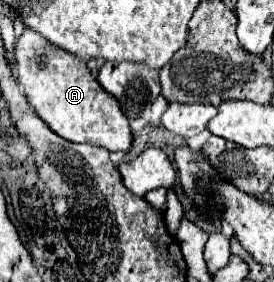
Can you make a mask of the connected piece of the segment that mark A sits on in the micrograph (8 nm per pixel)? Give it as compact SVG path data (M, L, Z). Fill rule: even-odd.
M25 29L17 49L17 81L35 115L57 135L71 143L89 143L107 151L131 149L131 127L115 97L99 87L87 63L55 45L33 29Z

